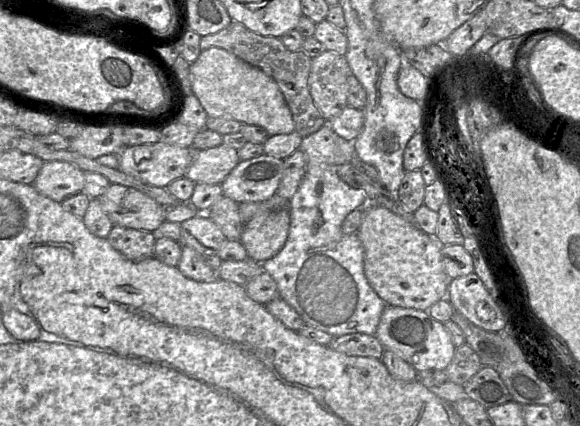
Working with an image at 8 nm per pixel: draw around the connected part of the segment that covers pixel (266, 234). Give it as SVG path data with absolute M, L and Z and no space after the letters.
M288 208L257 213L244 224L239 241L250 259L263 263L282 250L288 239L289 229Z

